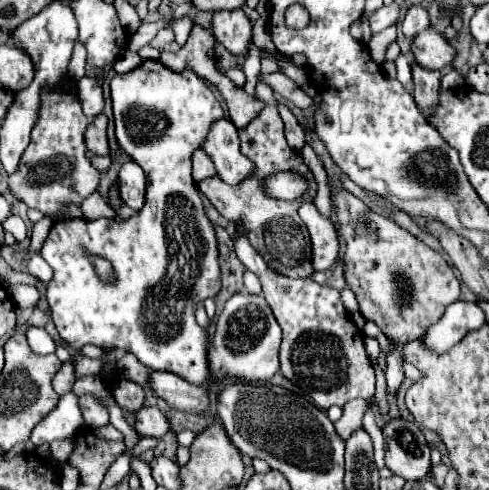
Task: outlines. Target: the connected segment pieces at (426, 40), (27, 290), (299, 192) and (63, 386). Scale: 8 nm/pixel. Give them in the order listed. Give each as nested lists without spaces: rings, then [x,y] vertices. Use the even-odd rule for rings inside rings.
[[[434,27],[424,29],[424,33],[418,33],[412,39],[410,53],[414,63],[418,63],[424,69],[452,67],[452,61],[456,57],[454,47]]]
[[[12,285],[10,295],[12,295],[12,301],[16,303],[16,307],[20,307],[20,309],[36,307],[36,303],[40,299],[38,289],[32,285]]]
[[[278,173],[274,177],[268,177],[264,187],[266,187],[266,193],[274,199],[294,201],[306,193],[308,183],[298,173]]]
[[[66,361],[60,367],[60,371],[56,373],[56,379],[52,381],[52,387],[56,389],[56,393],[68,393],[72,389],[76,381],[75,363],[74,361]]]

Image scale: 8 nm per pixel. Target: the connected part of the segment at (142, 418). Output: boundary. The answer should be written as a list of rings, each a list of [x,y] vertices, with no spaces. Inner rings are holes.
[[[142,407],[136,413],[136,423],[134,429],[140,437],[164,437],[168,433],[168,419],[166,413],[160,411],[158,407]]]

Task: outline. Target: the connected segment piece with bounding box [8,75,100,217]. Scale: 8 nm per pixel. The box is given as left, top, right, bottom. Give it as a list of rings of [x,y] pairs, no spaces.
[[[64,79],[52,87],[42,87],[40,111],[32,129],[32,141],[22,155],[20,167],[10,175],[10,191],[28,207],[42,211],[46,217],[54,217],[66,211],[68,205],[80,205],[98,187],[100,173],[92,167],[86,151],[85,131],[88,119],[82,113],[82,105],[74,93],[74,79]]]

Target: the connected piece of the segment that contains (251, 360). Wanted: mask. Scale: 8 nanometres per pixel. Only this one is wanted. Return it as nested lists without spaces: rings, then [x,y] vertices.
[[[234,293],[216,323],[214,339],[208,345],[210,369],[216,381],[224,377],[238,377],[244,383],[268,383],[272,375],[280,369],[278,365],[278,347],[280,347],[282,329],[276,323],[270,305],[262,295]]]

